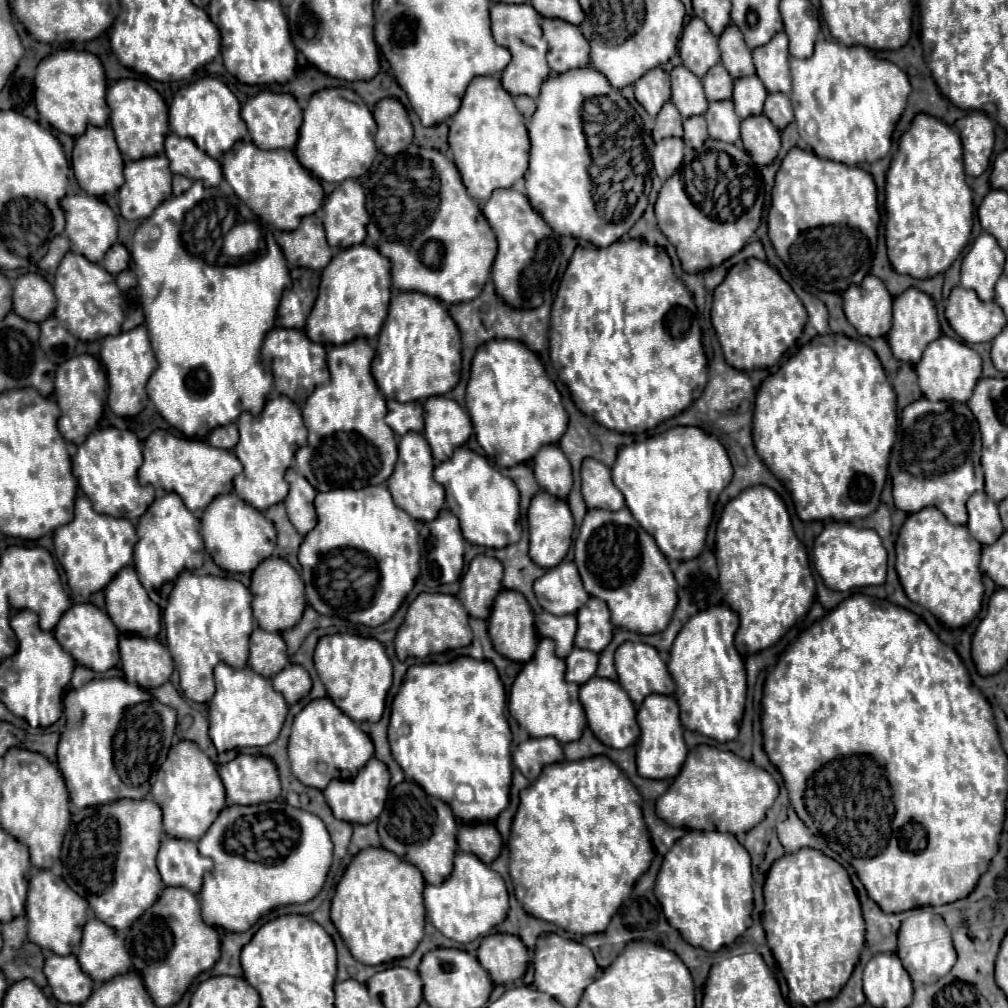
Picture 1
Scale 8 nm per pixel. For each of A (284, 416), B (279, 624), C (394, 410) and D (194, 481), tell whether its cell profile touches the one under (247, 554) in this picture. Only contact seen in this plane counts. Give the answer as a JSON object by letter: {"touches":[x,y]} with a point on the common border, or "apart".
{"A":{"touches":[248,502]},"B":{"touches":[261,560]},"C":"apart","D":{"touches":[215,497]}}

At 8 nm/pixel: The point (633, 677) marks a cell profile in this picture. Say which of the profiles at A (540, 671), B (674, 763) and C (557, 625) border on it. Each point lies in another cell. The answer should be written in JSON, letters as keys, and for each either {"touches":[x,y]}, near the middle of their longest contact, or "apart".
{"A":"apart","B":{"touches":[654,692]},"C":"apart"}

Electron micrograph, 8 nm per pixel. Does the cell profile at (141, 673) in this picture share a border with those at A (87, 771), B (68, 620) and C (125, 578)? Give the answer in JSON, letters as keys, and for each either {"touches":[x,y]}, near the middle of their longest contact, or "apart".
{"A":{"touches":[137,685]},"B":{"touches":[118,649]},"C":{"touches":[138,635]}}

